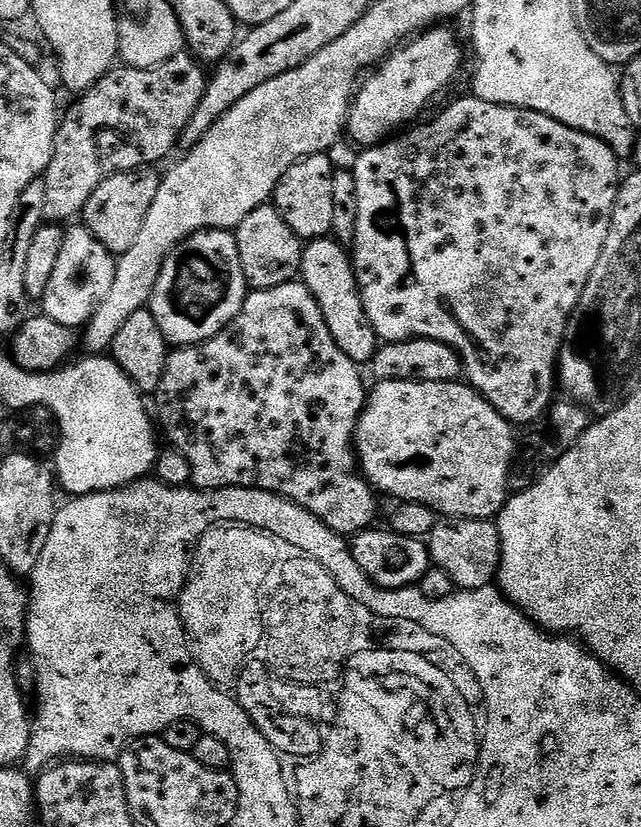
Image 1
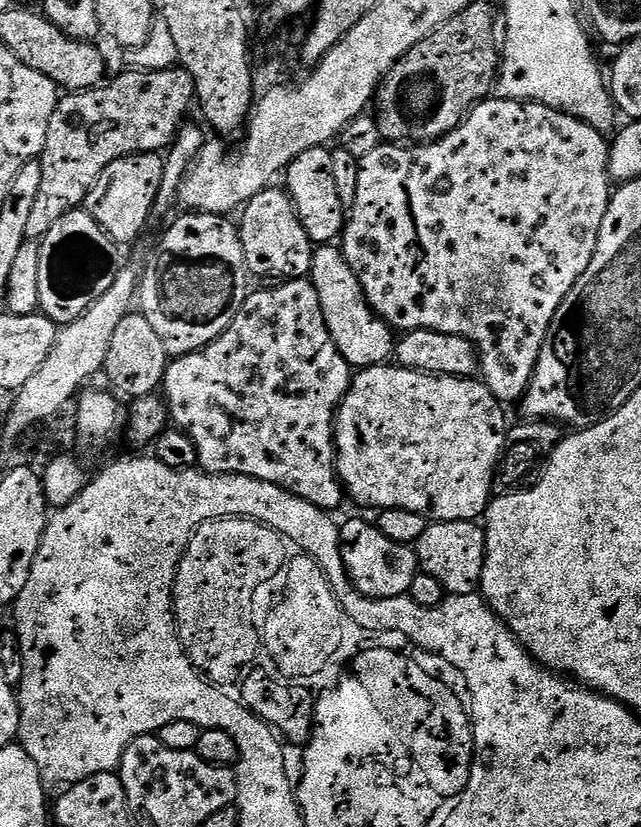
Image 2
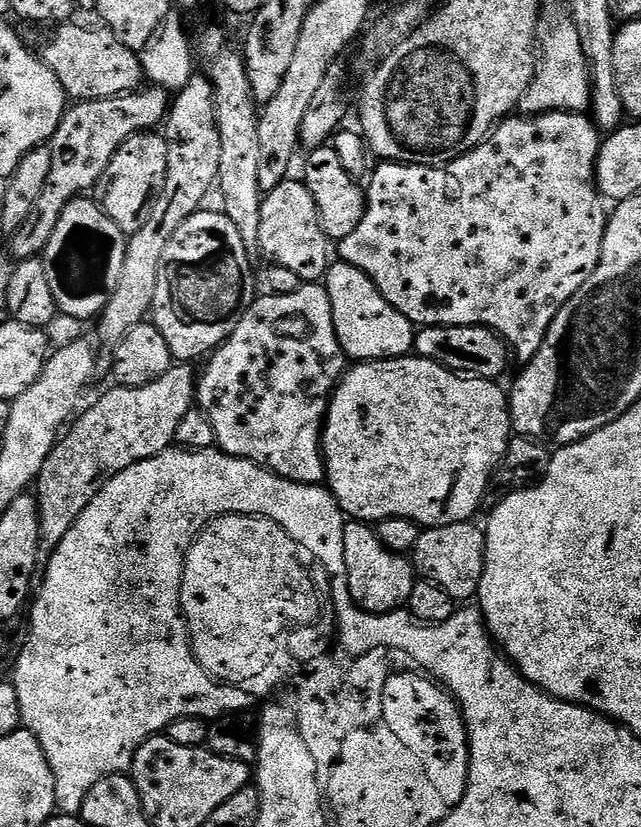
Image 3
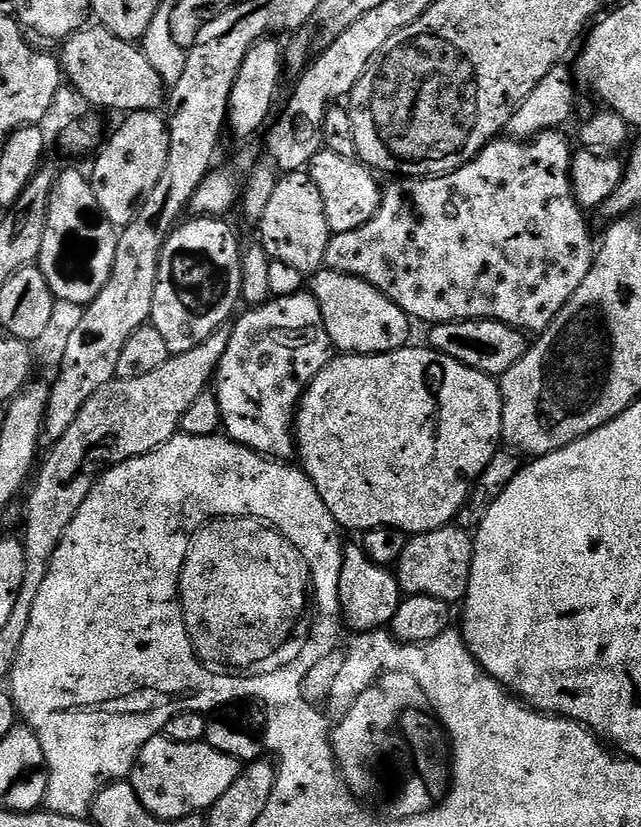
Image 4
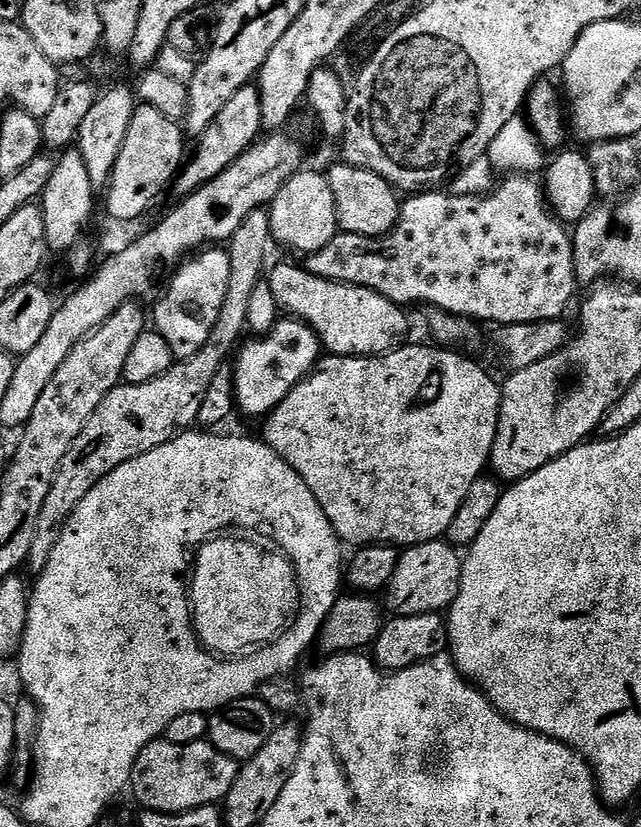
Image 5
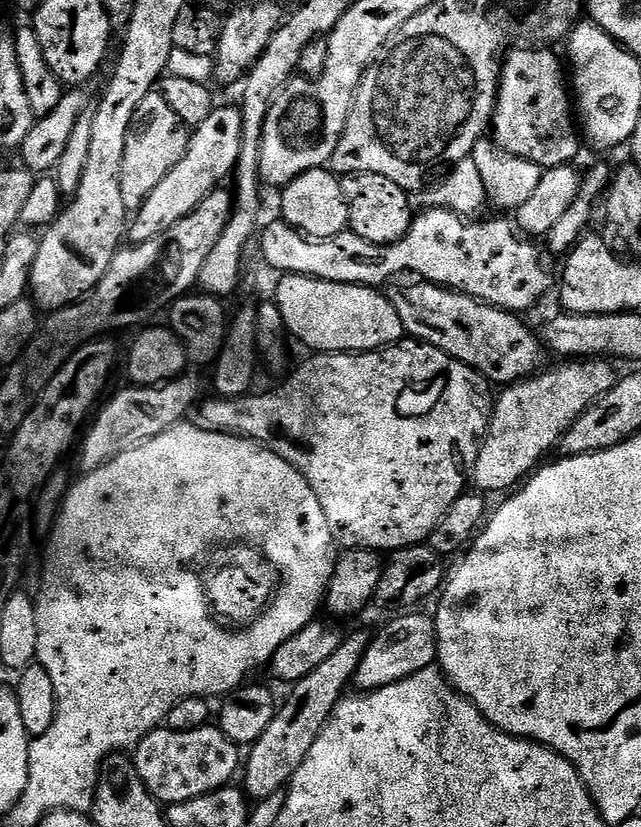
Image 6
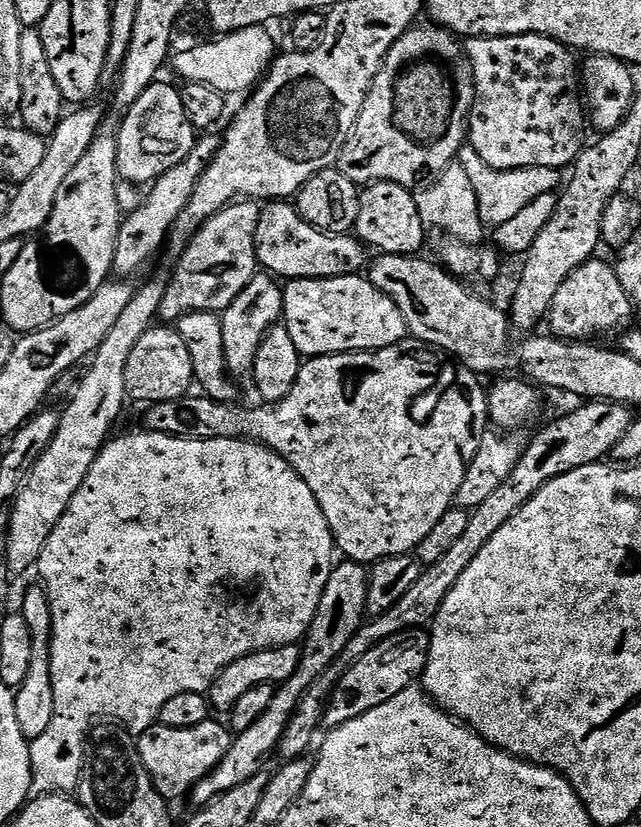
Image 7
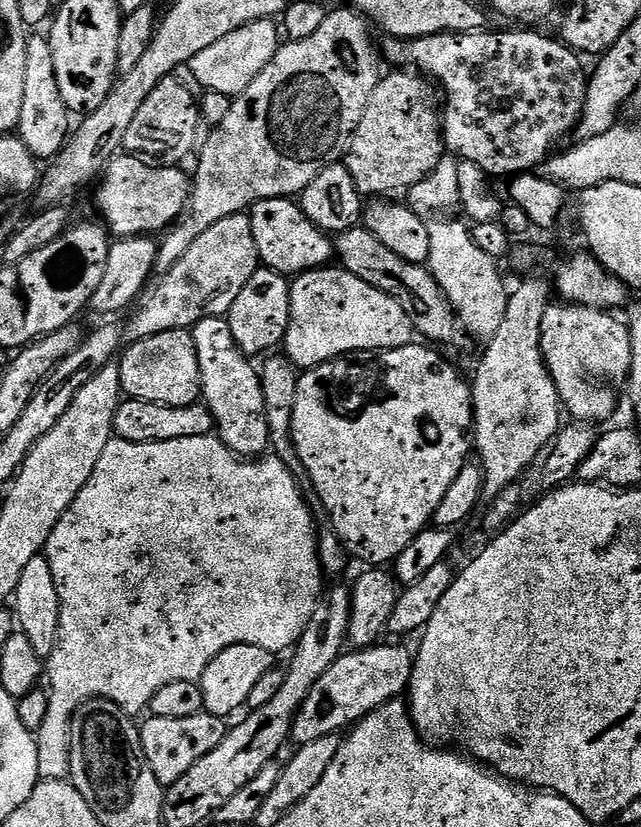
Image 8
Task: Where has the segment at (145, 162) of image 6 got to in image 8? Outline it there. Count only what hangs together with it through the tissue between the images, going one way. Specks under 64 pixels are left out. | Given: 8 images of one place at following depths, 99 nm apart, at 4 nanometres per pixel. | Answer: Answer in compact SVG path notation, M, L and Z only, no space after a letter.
M170 75L158 82L150 94L146 94L146 102L142 102L134 122L130 122L130 127L126 129L123 151L160 162L180 162L183 156L191 154L192 147L193 152L197 147L196 135L200 132L200 126L202 119L198 97Z

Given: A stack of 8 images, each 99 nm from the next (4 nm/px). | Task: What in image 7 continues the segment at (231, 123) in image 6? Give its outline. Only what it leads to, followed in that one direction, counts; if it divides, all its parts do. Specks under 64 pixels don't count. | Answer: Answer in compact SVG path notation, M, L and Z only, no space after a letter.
M214 134L201 135L196 141L194 150L190 150L186 159L178 162L178 166L166 170L166 174L159 176L147 189L149 192L148 197L144 200L144 205L134 209L129 216L127 213L121 219L118 242L114 246L114 262L112 263L113 273L117 277L124 278L127 272L142 267L171 237L178 218L194 194L194 186L198 182L198 178L202 178L202 174L208 168L208 163L214 159L220 148L221 137L212 135Z

